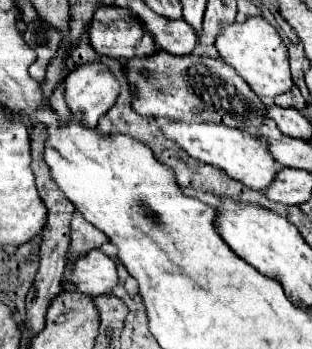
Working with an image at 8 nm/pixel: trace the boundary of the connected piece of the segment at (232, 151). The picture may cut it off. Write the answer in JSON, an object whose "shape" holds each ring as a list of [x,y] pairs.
{"shape":[[[171,122],[163,128],[163,132],[167,134],[167,138],[175,140],[191,158],[217,166],[217,168],[225,170],[229,176],[233,176],[235,180],[239,180],[245,186],[259,190],[259,192],[267,190],[267,186],[275,180],[279,168],[283,170],[283,166],[271,156],[269,142],[263,136],[257,136],[257,132],[253,134],[249,130],[229,128],[223,124],[207,124],[207,122],[201,122],[201,124]]]}

